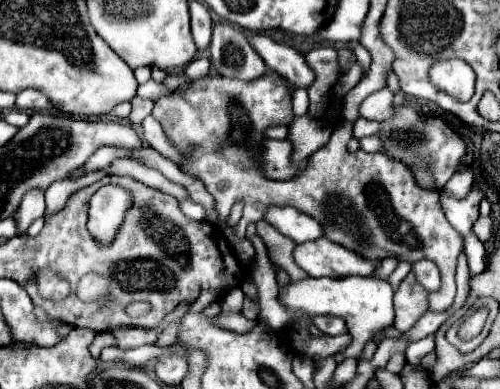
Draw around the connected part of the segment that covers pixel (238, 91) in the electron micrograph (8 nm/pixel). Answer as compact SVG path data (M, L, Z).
M267 73L265 77L259 77L249 83L225 79L219 75L207 75L203 79L193 81L187 93L173 91L171 95L161 97L155 103L155 109L151 115L163 125L165 135L185 155L189 169L195 171L195 175L205 183L207 191L213 195L215 211L219 215L218 225L221 228L227 227L233 203L237 199L245 201L243 217L233 231L235 239L245 239L247 225L257 223L269 205L277 205L277 207L293 205L305 215L317 219L329 241L335 241L373 263L383 261L387 257L395 257L397 261L407 261L407 263L415 263L421 259L433 261L441 269L443 283L441 283L441 295L429 295L429 309L443 311L451 307L457 290L455 272L457 257L463 253L463 235L447 223L443 209L439 205L437 193L417 187L405 163L395 161L385 153L365 153L361 149L357 153L347 151L347 142L353 136L353 123L344 121L333 131L329 142L309 157L307 171L301 171L299 175L287 181L271 181L261 175L261 171L257 169L257 153L265 139L263 131L271 125L289 125L293 121L287 81L283 81L277 73Z

